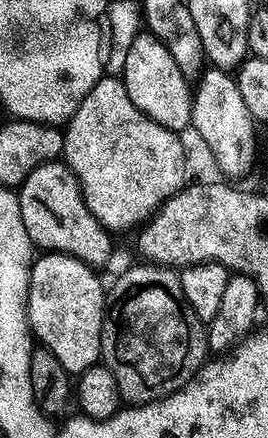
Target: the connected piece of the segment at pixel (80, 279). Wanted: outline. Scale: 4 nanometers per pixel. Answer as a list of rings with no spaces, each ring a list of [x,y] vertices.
[[[52,251],[42,252],[34,260],[29,272],[29,294],[25,306],[30,330],[40,348],[51,351],[51,355],[59,359],[61,366],[70,375],[79,375],[101,361],[101,332],[107,308],[107,289],[106,286],[101,286],[97,273],[94,266],[83,263],[78,257]]]

